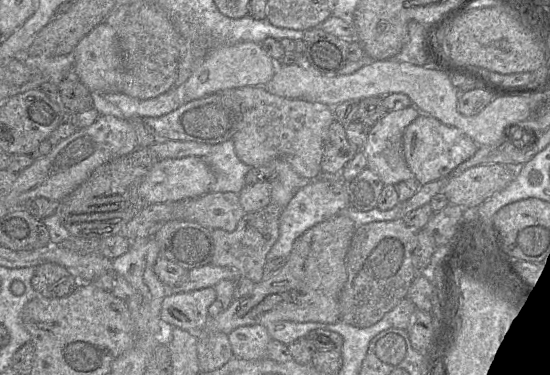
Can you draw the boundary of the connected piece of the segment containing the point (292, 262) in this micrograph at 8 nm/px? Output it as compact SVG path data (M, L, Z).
M340 213L316 224L295 240L287 262L279 272L257 283L249 295L234 299L224 312L209 317L202 333L221 332L228 335L242 326L262 325L266 328L279 321L336 323L340 320L339 295L348 277L345 260L354 232L353 221Z

